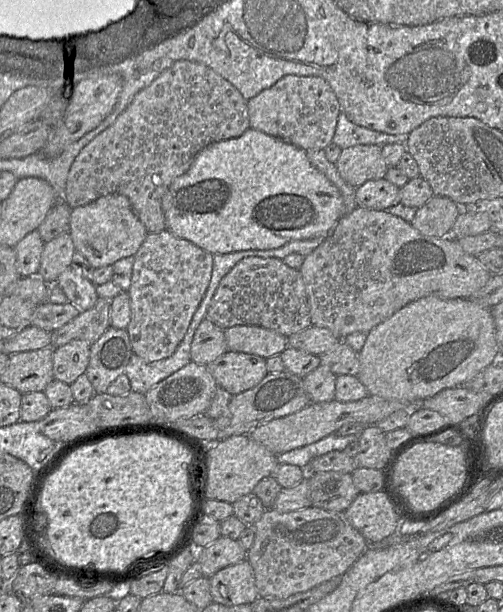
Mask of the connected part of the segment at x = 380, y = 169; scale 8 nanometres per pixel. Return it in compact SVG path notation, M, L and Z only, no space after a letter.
M377 145L342 149L335 165L343 181L354 188L384 178L389 168L382 156L381 146Z

